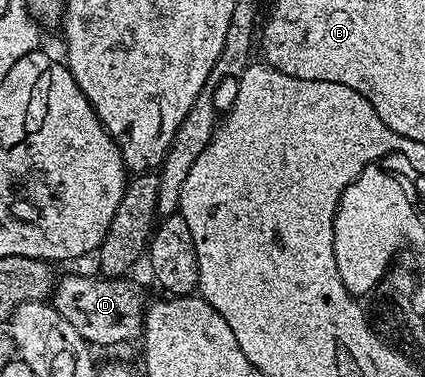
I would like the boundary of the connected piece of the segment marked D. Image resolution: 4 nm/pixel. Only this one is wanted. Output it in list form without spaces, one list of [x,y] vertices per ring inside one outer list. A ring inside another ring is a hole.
[[[70,273],[67,277],[57,278],[52,294],[52,304],[68,323],[78,332],[87,345],[122,345],[125,341],[137,342],[146,324],[148,300],[146,293],[134,281],[125,276],[85,277],[82,273]]]

